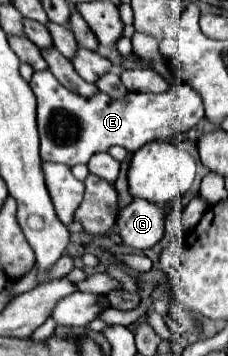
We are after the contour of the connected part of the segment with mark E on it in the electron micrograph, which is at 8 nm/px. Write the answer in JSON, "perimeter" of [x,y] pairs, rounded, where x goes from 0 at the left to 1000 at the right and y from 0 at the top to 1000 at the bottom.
{"perimeter":[[[215,197],[154,202],[127,236],[162,270],[180,444],[303,472],[382,461],[408,433],[469,427],[487,410],[539,410],[557,427],[592,427],[662,393],[715,393],[785,371],[811,376],[890,331],[890,287],[820,236],[768,236],[706,264],[583,258],[531,287],[487,281],[452,258],[399,275],[303,258]]]}

